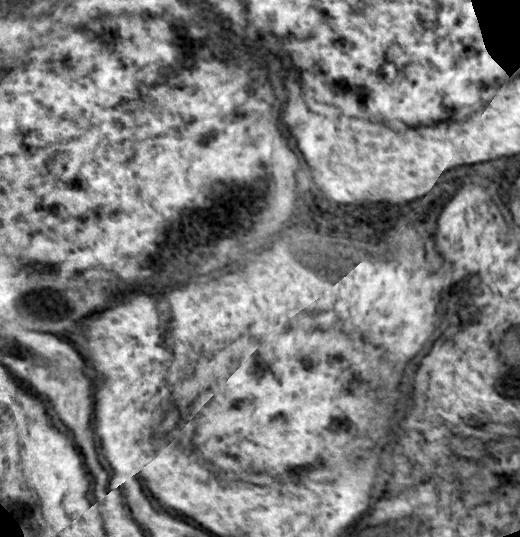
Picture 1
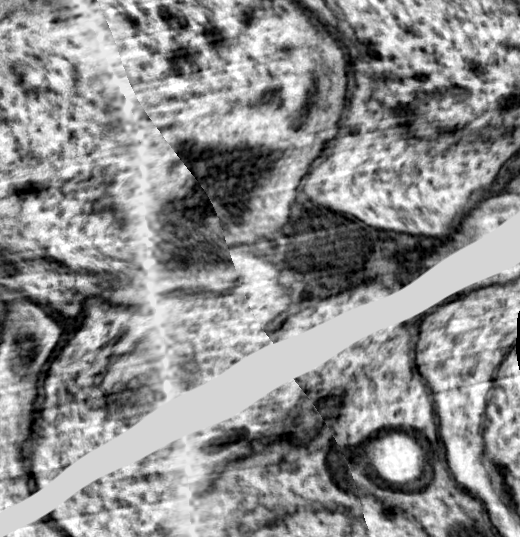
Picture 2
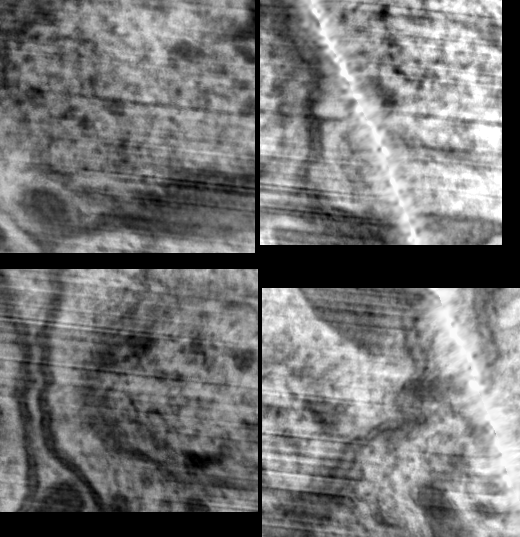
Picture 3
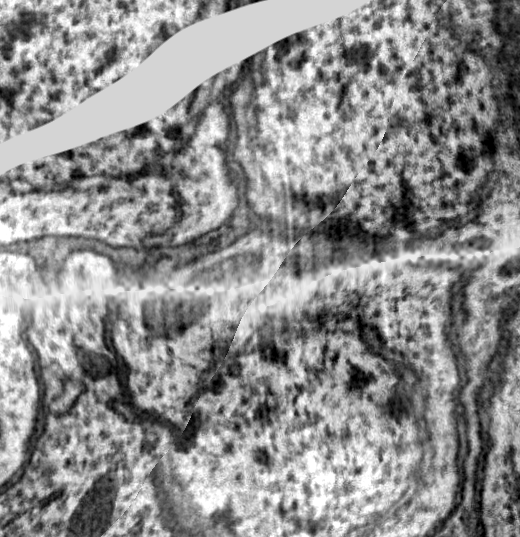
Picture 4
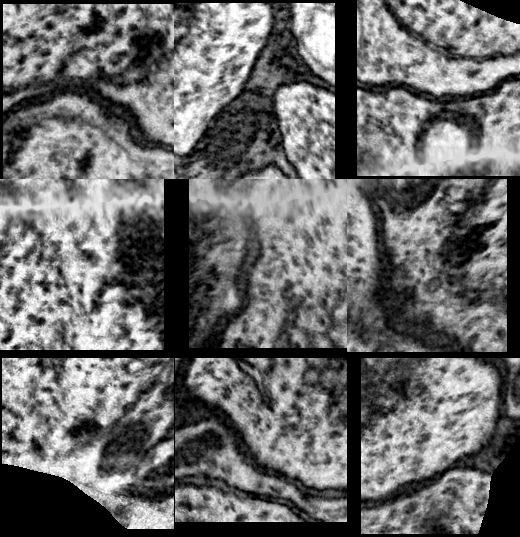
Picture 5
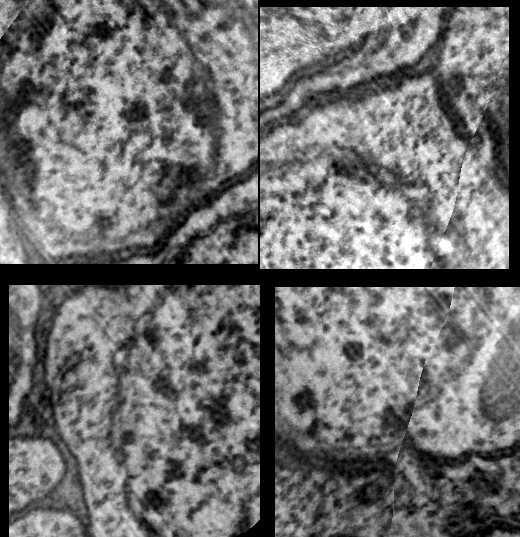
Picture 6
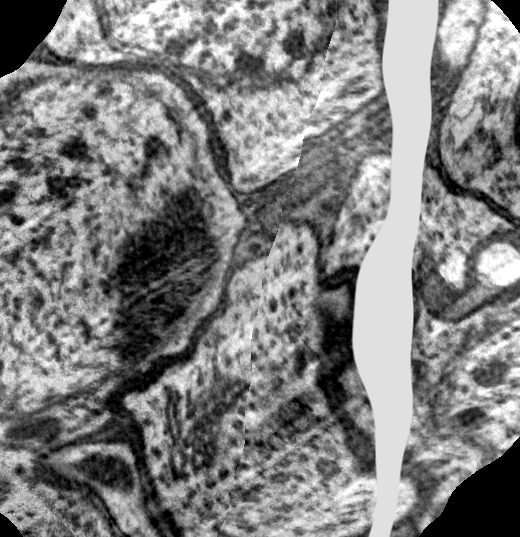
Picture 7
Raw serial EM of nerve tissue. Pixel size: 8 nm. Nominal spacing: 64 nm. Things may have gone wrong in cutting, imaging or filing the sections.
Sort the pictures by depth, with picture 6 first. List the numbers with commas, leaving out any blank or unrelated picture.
6, 4, 3, 1, 5, 7, 2

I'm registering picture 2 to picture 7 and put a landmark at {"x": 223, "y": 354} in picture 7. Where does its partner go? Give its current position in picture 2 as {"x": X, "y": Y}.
{"x": 187, "y": 321}

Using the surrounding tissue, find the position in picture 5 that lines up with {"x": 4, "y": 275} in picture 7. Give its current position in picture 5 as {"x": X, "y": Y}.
{"x": 24, "y": 320}

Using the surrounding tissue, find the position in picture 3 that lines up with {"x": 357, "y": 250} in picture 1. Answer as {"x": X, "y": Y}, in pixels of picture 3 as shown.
{"x": 360, "y": 301}

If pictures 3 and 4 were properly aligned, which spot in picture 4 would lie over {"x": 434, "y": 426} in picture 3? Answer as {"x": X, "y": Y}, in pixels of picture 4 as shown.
{"x": 106, "y": 407}

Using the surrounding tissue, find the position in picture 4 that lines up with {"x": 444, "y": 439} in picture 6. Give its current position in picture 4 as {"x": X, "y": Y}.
{"x": 136, "y": 388}

